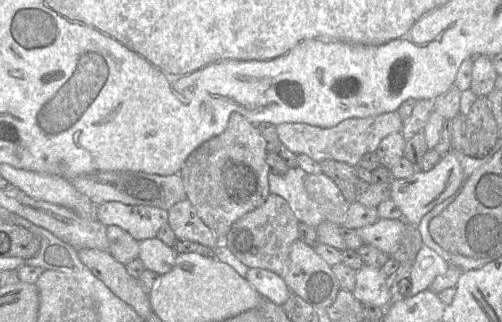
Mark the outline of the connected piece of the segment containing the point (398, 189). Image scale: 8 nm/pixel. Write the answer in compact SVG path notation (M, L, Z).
M453 152L442 158L429 171L418 169L413 175L403 179L392 179L390 199L400 208L403 220L417 226L422 217L428 213L434 206L449 198L456 196L462 187L466 176L461 166L461 155Z

